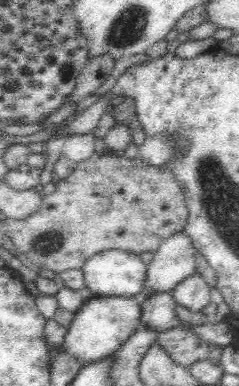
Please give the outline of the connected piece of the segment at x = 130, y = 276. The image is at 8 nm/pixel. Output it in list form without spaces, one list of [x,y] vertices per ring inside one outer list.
[[[118,249],[97,253],[81,270],[93,296],[130,298],[138,295],[146,283],[147,265],[138,255]]]

